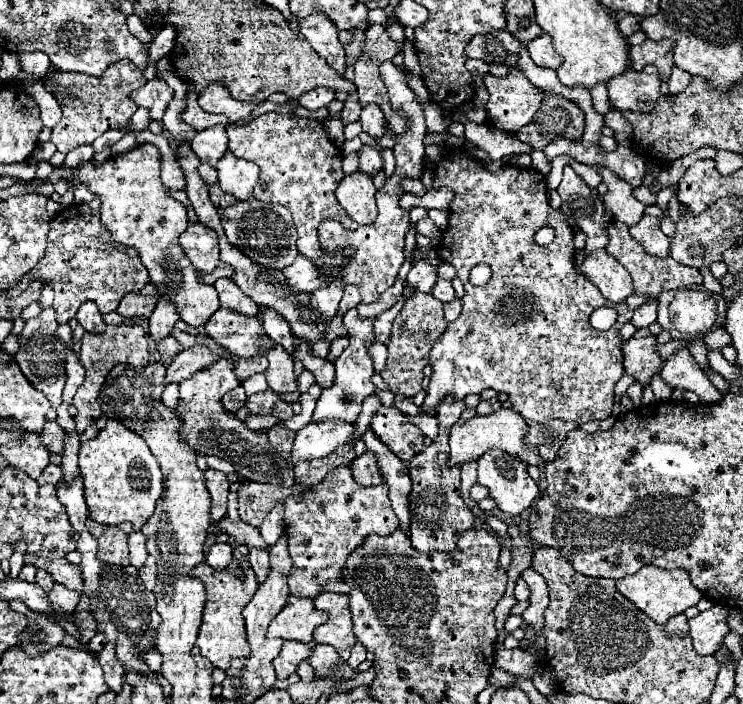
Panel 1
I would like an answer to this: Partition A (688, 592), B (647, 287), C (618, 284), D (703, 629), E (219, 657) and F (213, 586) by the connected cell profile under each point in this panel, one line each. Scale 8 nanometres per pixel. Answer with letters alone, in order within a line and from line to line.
A
B
C
D
E F

